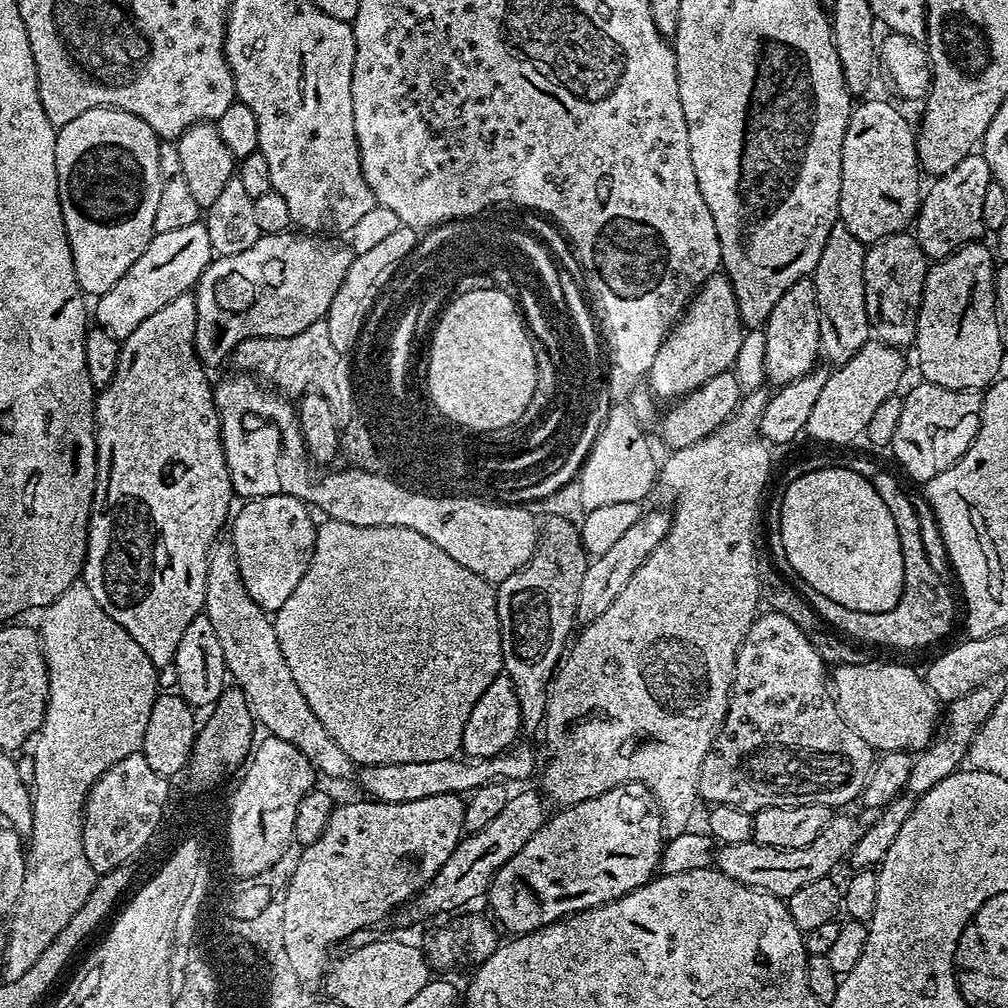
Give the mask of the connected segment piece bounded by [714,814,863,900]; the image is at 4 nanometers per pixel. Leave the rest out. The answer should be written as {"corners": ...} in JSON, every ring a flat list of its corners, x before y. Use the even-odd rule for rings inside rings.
{"corners":[[844,814,833,815,822,833,810,842,806,847,800,847,798,850,782,851,779,848,764,847,755,842,746,844,725,844,715,853,714,864,718,871,726,878,733,879,734,882,740,882,747,888,757,888,760,891,772,893,780,899,786,900,789,896,798,892,800,888,822,878,829,877,832,870,844,859,851,855,853,846,858,842,858,838,863,832,862,824,850,817,840,816]]}

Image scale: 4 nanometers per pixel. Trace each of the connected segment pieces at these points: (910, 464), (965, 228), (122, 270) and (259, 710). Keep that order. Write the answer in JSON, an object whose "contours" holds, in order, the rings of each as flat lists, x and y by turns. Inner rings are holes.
{"contours":[[[919,382,908,393,903,393,902,416,898,418,898,428,890,445,890,453,900,463,900,468,912,480,926,482,934,478,942,470,946,470,950,461,958,459,974,442,980,429,980,392,955,392,942,386,934,386,927,382]],[[982,154,962,158,954,170,931,181,932,189,923,193,920,211,914,221,914,235,929,261,935,262,954,254,960,248,979,241,986,229,982,222,986,186,993,184,992,171]],[[91,108,78,114,74,122,59,125,54,166,58,170,58,198,74,258,74,274,80,291,89,297,106,294,106,290,138,262,154,233,178,230,201,219,202,209,194,202,182,175,182,162,178,159,175,143,162,143,154,129,129,112,117,108]],[[231,543,213,544,212,552,208,555,203,615,210,618,210,626,214,626,214,634,218,634,227,675,236,679,233,680,235,687,242,690,252,711,253,721,259,727,261,724,267,735,282,738,282,742,288,742,294,746,294,750,302,750,310,766,321,777,344,780,354,772,352,759,340,749,334,738,330,738,330,734,326,734,326,728,322,722,318,722,306,698,302,698,302,690,298,690,294,674,290,674,286,658,282,658,276,625,269,613,263,612,250,598,240,578]]]}

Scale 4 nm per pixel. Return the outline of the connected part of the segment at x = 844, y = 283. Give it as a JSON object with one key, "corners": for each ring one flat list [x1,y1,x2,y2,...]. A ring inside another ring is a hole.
{"corners":[[838,222,830,230,830,238,826,238,826,246,822,246,822,258,818,258,818,266,810,277,818,298,820,351,832,366,850,362,870,339,864,286,865,251,865,245]]}

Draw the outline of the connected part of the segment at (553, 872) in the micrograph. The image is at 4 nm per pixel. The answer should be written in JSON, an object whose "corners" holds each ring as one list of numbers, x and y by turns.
{"corners":[[619,784,616,788,606,790,606,794,600,794,598,798,592,798,586,802,578,804,569,804,557,816,549,815,545,819,544,825,537,830,530,838,530,842,526,842,526,846,522,846,522,850,518,850,518,854,514,854,514,858,510,858,510,862,506,862,506,866,502,866,494,874,492,883,488,885,486,893,486,901,492,907,494,915,500,919,499,927,505,928,508,934,523,934,525,932,536,932,539,928,545,928,548,924,557,924,559,920,566,919,567,916,573,916,575,912,585,912,591,908,597,908,603,904,609,904,612,900,622,898,626,894,630,894,636,888,641,888,647,884,649,880,657,875,660,866,660,851,664,848,666,837,664,835,664,821,660,811,660,804,657,803,652,791,641,784]]}

